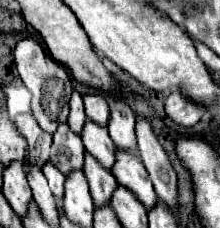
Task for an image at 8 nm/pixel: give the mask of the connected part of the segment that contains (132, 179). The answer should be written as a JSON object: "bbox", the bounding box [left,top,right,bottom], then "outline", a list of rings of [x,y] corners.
{"bbox":[111,149,157,209],"outline":[[[117,149],[111,173],[117,179],[117,183],[129,187],[137,195],[137,199],[141,199],[141,203],[145,203],[147,209],[153,207],[153,203],[157,203],[157,195],[153,191],[151,179],[145,171],[145,165],[141,163],[141,159],[137,155],[133,155],[125,149]]]}

